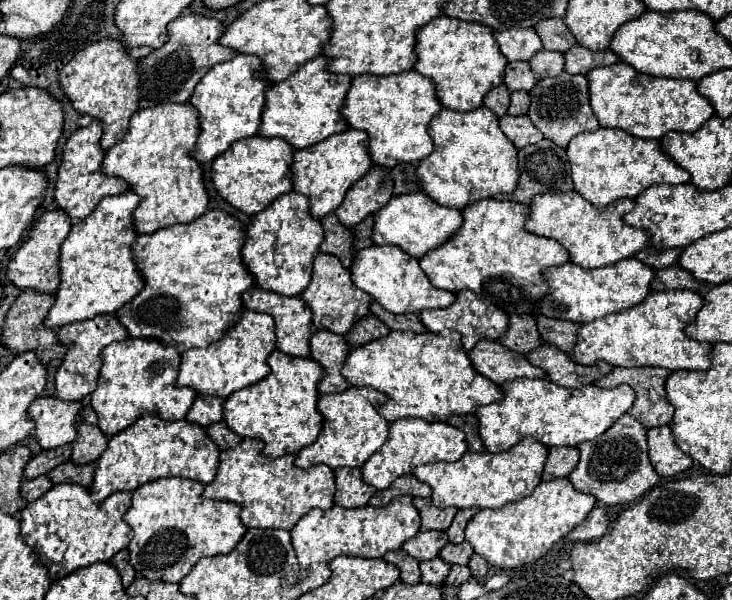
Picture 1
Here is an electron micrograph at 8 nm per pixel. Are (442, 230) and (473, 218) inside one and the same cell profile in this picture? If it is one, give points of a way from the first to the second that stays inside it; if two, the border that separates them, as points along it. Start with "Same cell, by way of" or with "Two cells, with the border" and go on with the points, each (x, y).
Two cells, with the border (419, 259), (434, 250), (434, 248), (445, 244), (450, 239), (450, 236), (456, 233), (456, 230), (462, 226), (462, 211)

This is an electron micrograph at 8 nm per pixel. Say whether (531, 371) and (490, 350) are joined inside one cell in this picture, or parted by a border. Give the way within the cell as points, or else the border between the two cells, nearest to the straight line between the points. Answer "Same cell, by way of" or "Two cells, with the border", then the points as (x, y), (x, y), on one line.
Same cell, by way of (509, 361)

